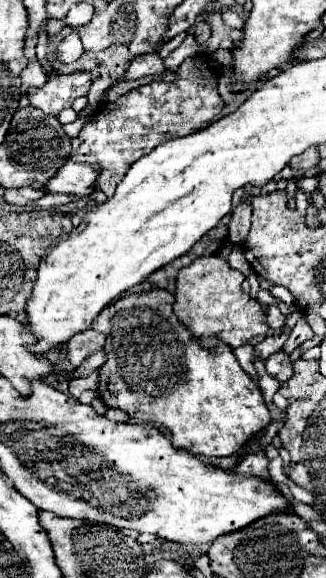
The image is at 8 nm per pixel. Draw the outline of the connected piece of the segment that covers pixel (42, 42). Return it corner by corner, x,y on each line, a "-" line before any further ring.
47,19
42,23
39,29
39,39
37,43
37,61
43,65
43,69
51,69
51,63
49,63
49,59
47,59
47,43
49,43
49,39
47,39
47,34
45,33
45,25
47,24

